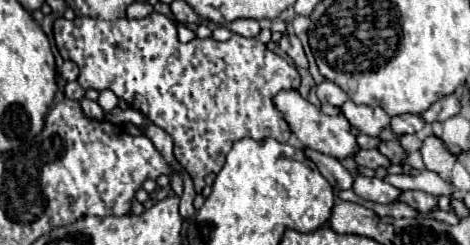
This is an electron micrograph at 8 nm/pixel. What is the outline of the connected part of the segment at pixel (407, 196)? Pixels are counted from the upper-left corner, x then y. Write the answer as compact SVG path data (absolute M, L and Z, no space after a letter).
M407 190L403 192L397 202L405 202L411 208L415 208L419 214L429 214L431 208L437 206L437 196L427 194L427 192L419 192L419 190Z

